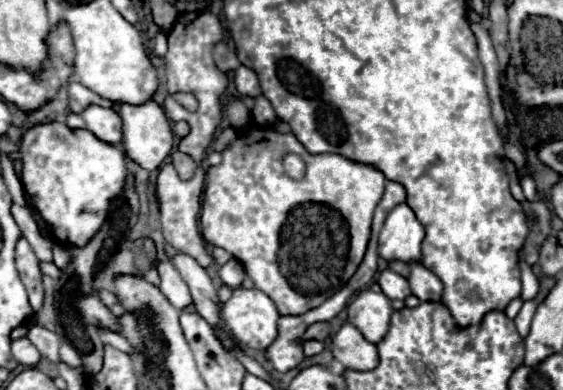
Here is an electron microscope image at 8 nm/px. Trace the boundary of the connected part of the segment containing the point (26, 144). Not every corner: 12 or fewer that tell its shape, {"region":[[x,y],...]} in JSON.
{"region":[[50,121],[22,185],[58,245],[84,247],[124,191],[126,155]]}

